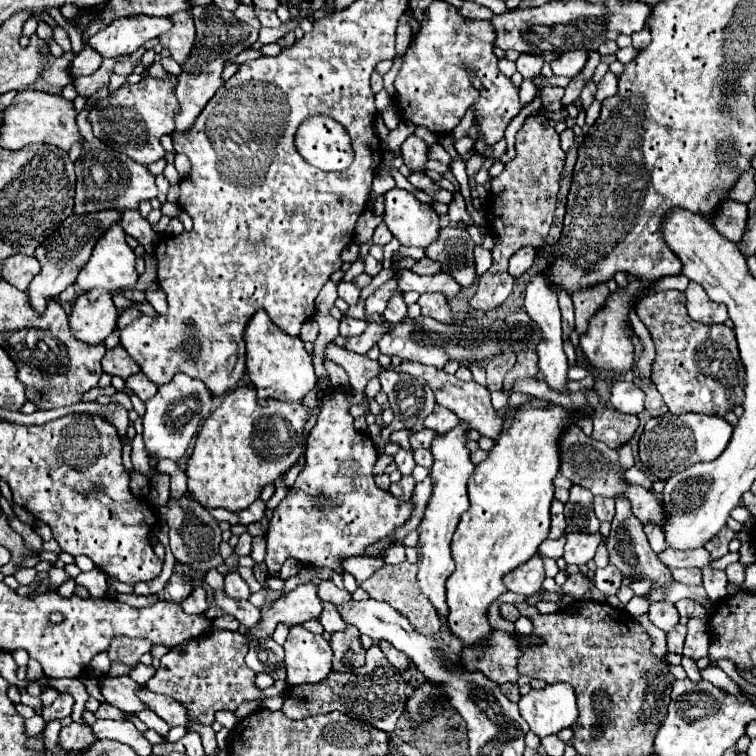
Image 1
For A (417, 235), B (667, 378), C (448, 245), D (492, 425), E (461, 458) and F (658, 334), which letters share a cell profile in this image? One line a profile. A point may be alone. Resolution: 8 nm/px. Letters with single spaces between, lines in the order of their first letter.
A
B F
C
D
E

